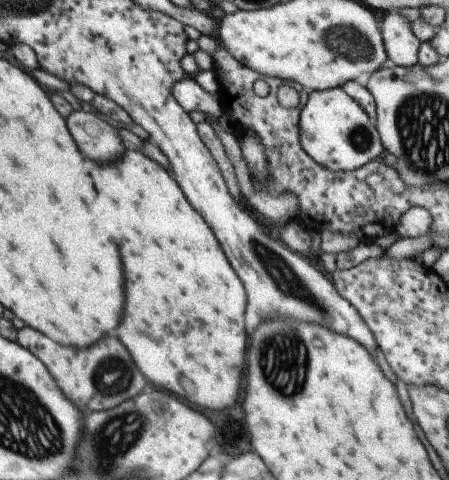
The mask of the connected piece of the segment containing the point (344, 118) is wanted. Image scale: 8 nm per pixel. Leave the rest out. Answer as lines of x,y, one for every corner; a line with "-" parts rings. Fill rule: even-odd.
342,87
311,91
300,113
300,144
308,156
333,172
356,170
384,150
375,123

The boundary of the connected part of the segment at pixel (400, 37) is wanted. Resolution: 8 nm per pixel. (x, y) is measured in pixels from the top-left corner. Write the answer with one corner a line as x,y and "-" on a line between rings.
389,11
380,26
384,48
391,64
410,68
419,62
421,41
410,28
412,21
398,11

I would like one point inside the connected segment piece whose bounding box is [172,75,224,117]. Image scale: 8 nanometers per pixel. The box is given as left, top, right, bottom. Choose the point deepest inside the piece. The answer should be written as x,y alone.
189,94

